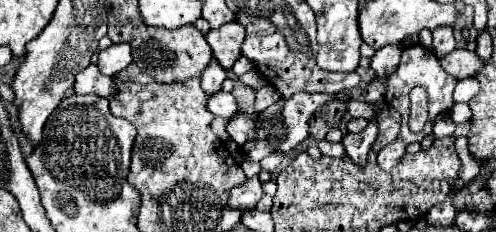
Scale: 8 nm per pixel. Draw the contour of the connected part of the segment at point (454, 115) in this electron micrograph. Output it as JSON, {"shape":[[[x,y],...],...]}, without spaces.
{"shape":[[[455,104],[455,106],[451,108],[451,120],[453,120],[455,124],[459,124],[459,122],[469,122],[469,120],[471,120],[471,108],[469,108],[467,104]]]}

